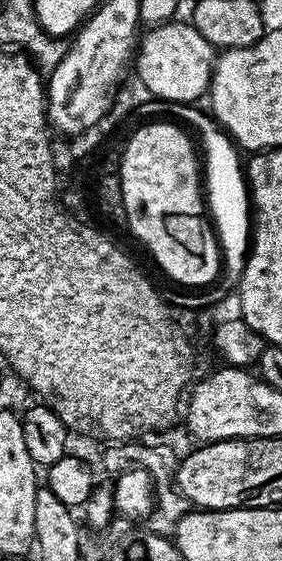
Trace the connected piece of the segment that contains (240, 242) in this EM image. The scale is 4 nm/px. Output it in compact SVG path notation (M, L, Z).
M209 114L200 115L196 119L196 127L202 134L200 151L204 156L204 195L208 200L208 215L217 234L221 254L235 269L241 268L244 256L248 251L248 240L252 235L252 203L248 198L248 183L244 178L244 167L238 164L239 148L232 142L231 136Z

